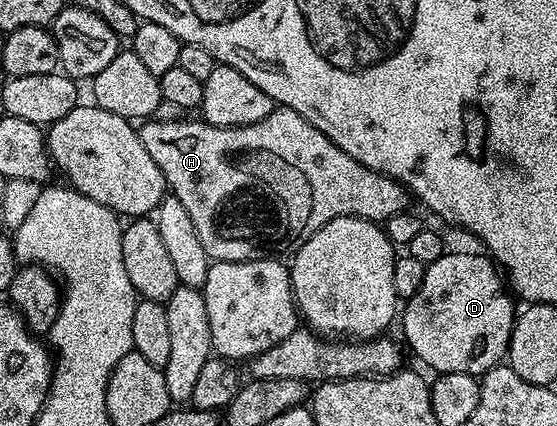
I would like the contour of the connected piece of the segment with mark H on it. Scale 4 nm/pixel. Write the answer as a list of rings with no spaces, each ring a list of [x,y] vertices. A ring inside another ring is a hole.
[[[275,106],[274,111],[268,113],[268,117],[264,117],[264,121],[256,121],[252,125],[243,127],[217,127],[198,117],[195,119],[187,117],[176,121],[151,118],[137,128],[137,133],[144,149],[148,149],[149,155],[152,156],[152,161],[156,161],[156,165],[160,165],[160,173],[164,173],[167,188],[183,203],[184,209],[188,209],[188,214],[192,216],[192,225],[196,225],[196,237],[200,237],[200,245],[204,245],[204,249],[215,263],[282,257],[285,256],[285,251],[290,253],[300,245],[304,245],[304,241],[308,241],[308,237],[312,237],[312,233],[316,233],[316,229],[320,229],[336,217],[360,217],[382,225],[385,224],[388,217],[405,211],[408,207],[406,204],[408,192],[402,184],[397,183],[394,179],[389,179],[386,175],[381,175],[379,171],[368,169],[360,160],[348,157],[348,153],[344,153],[344,149],[340,149],[332,140],[324,137],[324,133],[320,133],[320,129],[316,129],[316,125],[304,121],[304,117],[300,117],[300,113],[287,107]]]

